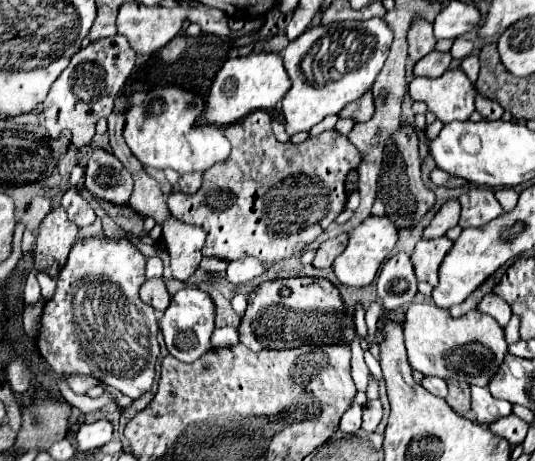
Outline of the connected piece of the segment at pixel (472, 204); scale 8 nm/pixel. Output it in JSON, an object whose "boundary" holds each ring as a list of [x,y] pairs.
{"boundary":[[[471,188],[469,192],[459,196],[459,204],[461,204],[461,220],[459,220],[461,228],[485,226],[491,218],[503,214],[495,194],[487,188]]]}

